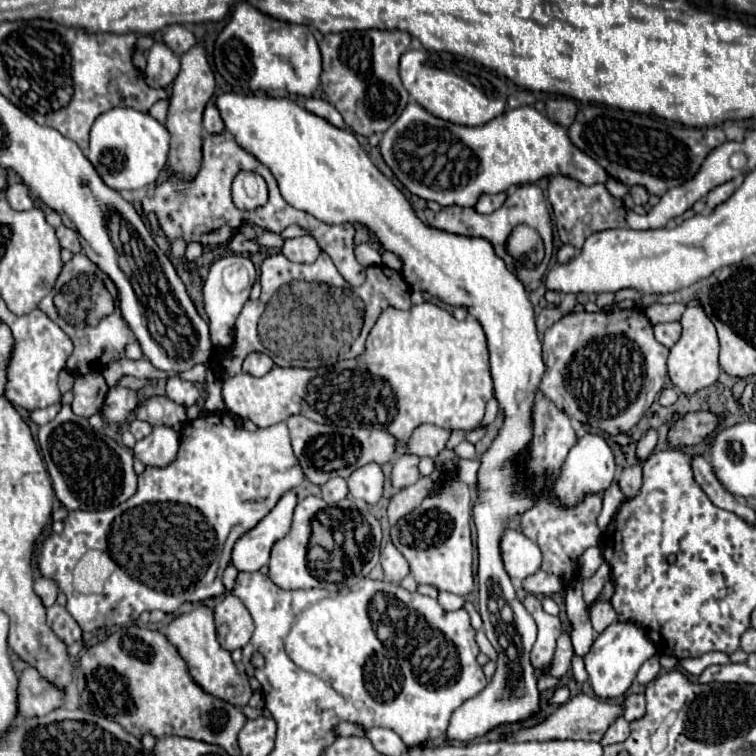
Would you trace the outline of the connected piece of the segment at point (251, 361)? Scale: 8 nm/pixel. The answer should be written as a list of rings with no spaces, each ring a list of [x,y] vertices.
[[[250,354],[244,360],[244,372],[252,374],[252,376],[264,376],[274,368],[274,362],[270,356],[266,354]]]

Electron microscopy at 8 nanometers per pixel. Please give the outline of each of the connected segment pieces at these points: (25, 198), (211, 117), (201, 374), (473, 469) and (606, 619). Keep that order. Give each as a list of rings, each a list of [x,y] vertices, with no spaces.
[[[14,182],[6,188],[6,200],[14,210],[30,210],[34,208],[34,196],[30,194],[28,186],[22,182]]]
[[[212,100],[208,102],[206,112],[204,112],[204,130],[206,130],[208,134],[220,134],[220,132],[224,132],[224,122],[222,122],[220,112],[218,112],[218,108],[214,106]]]
[[[196,364],[192,370],[182,372],[182,378],[188,378],[190,382],[198,382],[198,384],[206,384],[206,366],[204,364]]]
[[[460,460],[458,462],[458,478],[468,484],[470,488],[476,486],[476,472],[478,472],[478,462],[476,460]]]
[[[598,602],[594,604],[594,608],[590,610],[590,622],[592,622],[592,628],[602,634],[612,622],[616,622],[616,612],[612,608],[610,602]]]

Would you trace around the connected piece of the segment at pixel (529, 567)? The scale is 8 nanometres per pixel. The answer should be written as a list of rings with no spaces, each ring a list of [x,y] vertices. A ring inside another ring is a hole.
[[[506,530],[500,542],[500,550],[502,550],[506,572],[514,580],[524,580],[534,572],[538,572],[542,566],[540,548],[532,540],[528,540],[522,532]]]

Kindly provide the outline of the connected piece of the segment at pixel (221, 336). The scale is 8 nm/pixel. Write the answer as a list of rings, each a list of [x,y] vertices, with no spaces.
[[[226,256],[226,258],[220,258],[212,264],[210,274],[204,282],[204,308],[206,308],[208,322],[210,322],[212,344],[216,348],[224,348],[224,346],[232,344],[232,328],[234,328],[234,322],[236,322],[244,302],[248,300],[254,278],[256,278],[254,264],[248,258]]]

